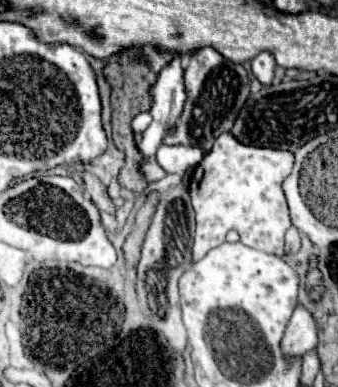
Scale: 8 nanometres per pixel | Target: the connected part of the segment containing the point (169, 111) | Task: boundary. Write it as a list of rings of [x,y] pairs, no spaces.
[[[173,54],[173,62],[171,62],[167,68],[161,70],[161,74],[159,74],[159,78],[157,78],[153,90],[151,90],[151,96],[153,96],[153,106],[151,106],[153,122],[151,122],[151,126],[143,132],[143,140],[141,140],[141,144],[137,146],[139,152],[141,152],[141,156],[143,156],[143,162],[139,164],[139,172],[141,172],[141,176],[145,178],[147,184],[157,182],[157,180],[161,180],[161,178],[167,176],[167,172],[157,164],[155,154],[157,154],[159,146],[163,144],[163,138],[165,138],[165,136],[169,134],[169,130],[177,124],[177,120],[179,120],[179,116],[181,116],[181,110],[183,110],[183,104],[185,104],[185,98],[187,98],[187,94],[185,94],[185,84],[183,84],[183,68],[181,68],[181,58],[179,58],[179,54]]]

